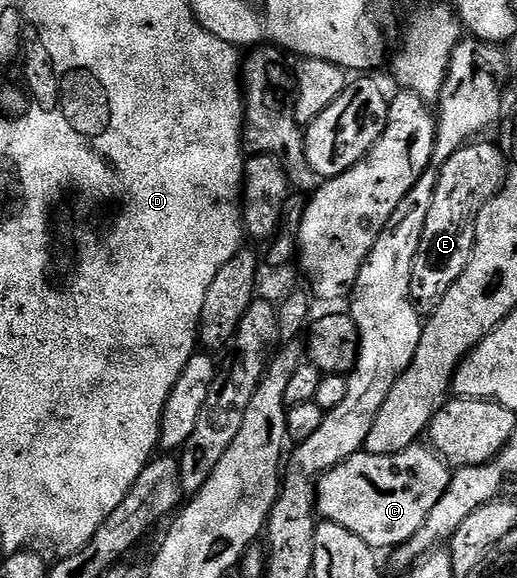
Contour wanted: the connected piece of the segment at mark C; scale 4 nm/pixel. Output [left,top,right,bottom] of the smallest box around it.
[316,446,451,553]

